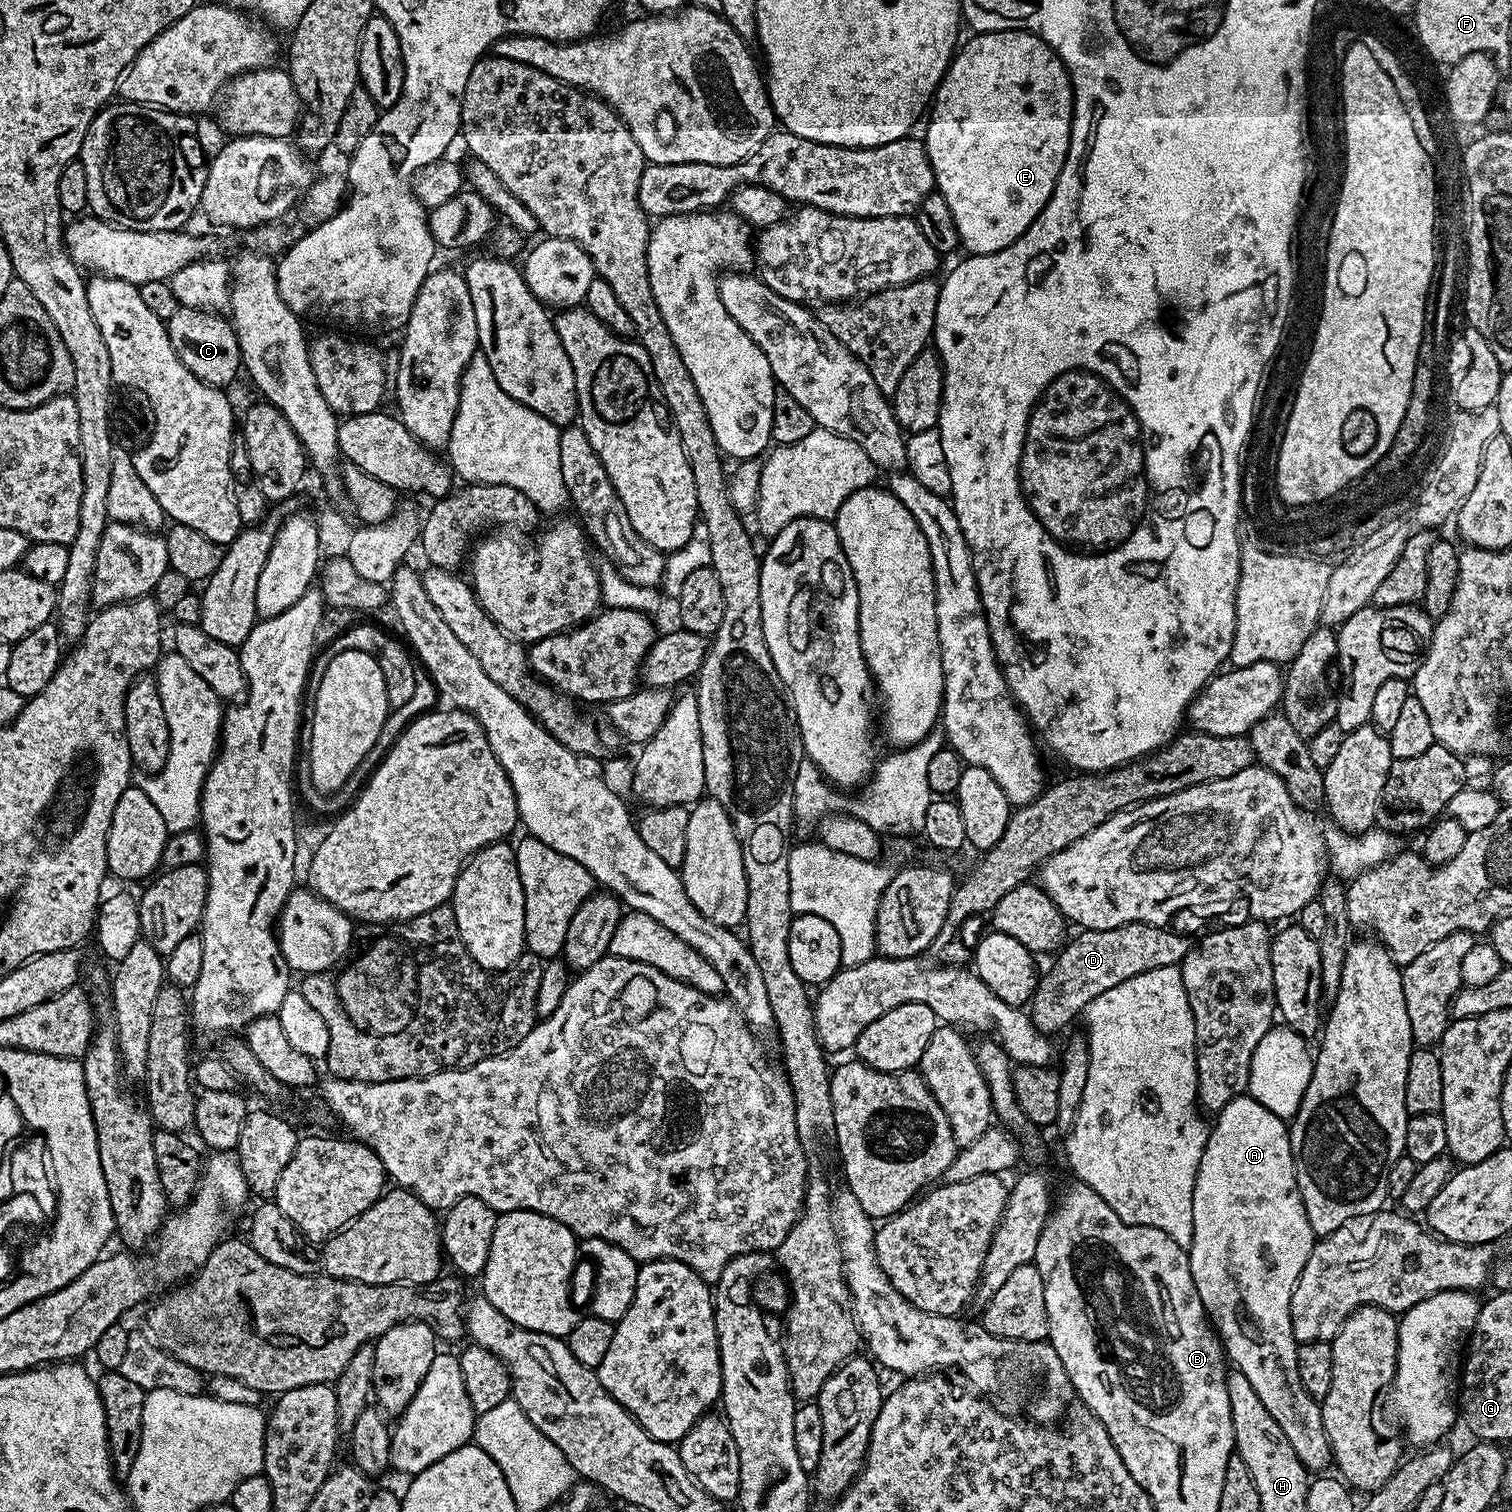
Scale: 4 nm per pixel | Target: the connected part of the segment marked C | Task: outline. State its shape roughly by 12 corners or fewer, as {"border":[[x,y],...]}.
{"border":[[181,306],[166,327],[194,378],[224,390],[241,375],[221,313]]}

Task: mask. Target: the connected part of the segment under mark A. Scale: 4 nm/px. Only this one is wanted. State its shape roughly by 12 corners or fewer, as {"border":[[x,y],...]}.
{"border":[[1247,1094],[1215,1113],[1190,1274],[1231,1367],[1309,1473],[1292,1288],[1318,1237],[1290,1128]]}

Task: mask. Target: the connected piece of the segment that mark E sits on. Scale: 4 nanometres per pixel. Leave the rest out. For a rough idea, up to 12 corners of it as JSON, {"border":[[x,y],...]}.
{"border":[[1032,32],[959,45],[922,139],[961,245],[1010,246],[1068,157]]}

